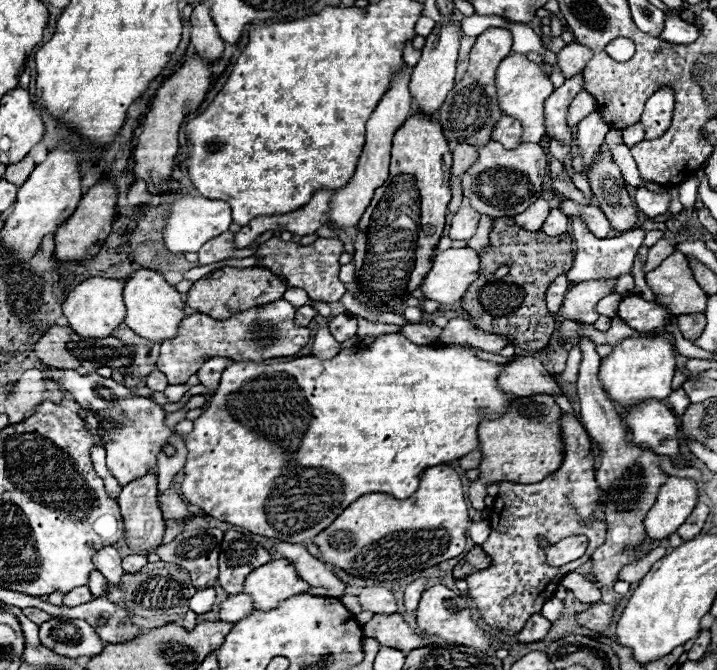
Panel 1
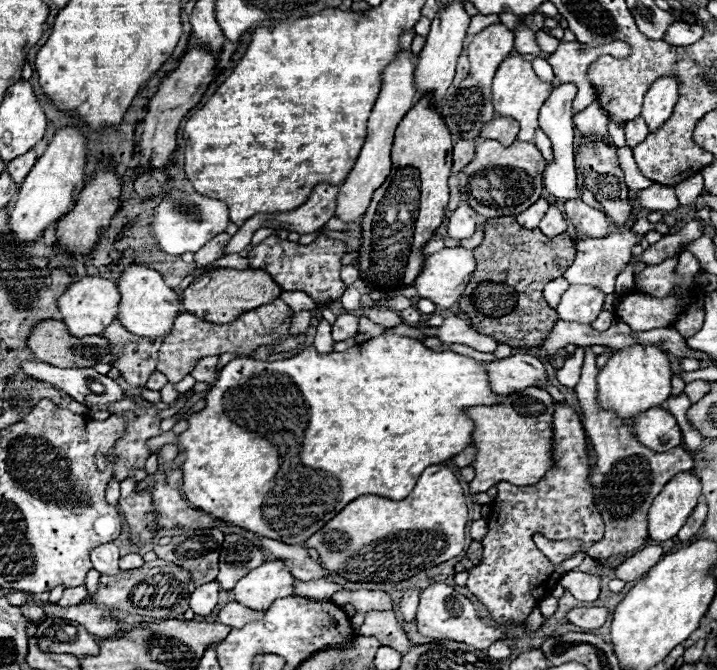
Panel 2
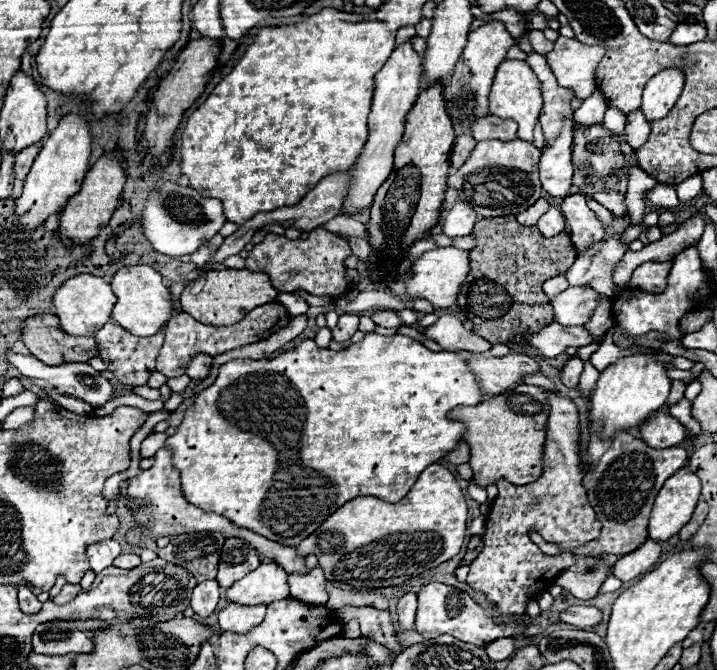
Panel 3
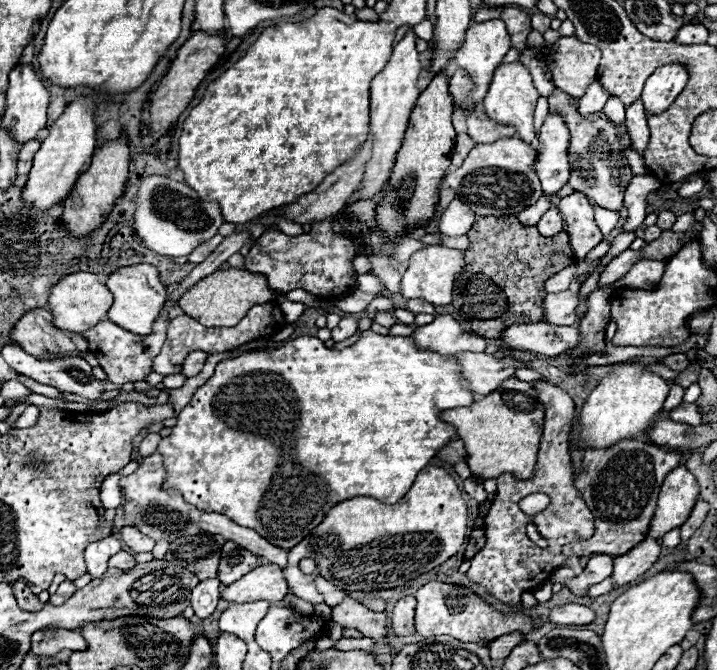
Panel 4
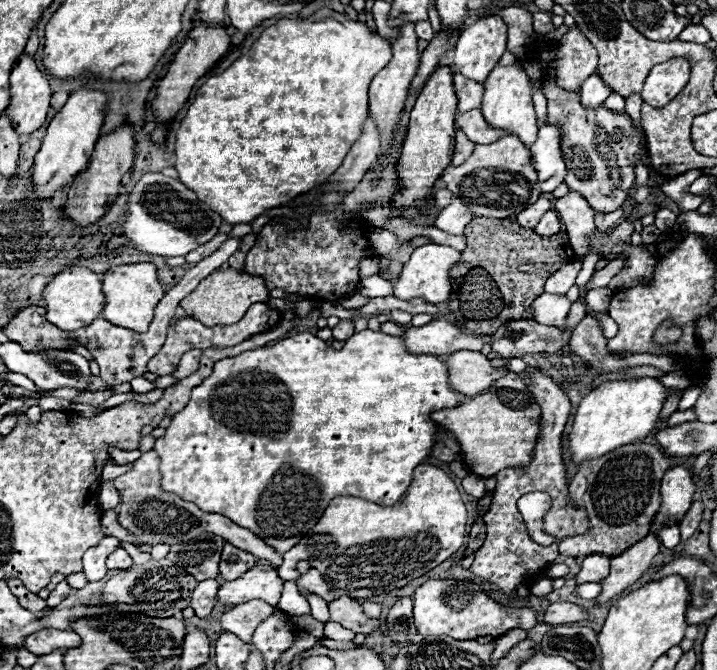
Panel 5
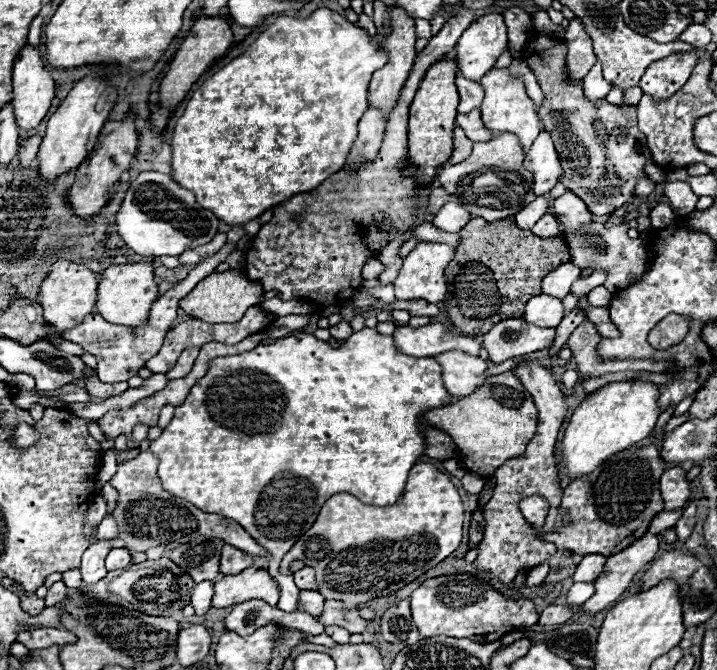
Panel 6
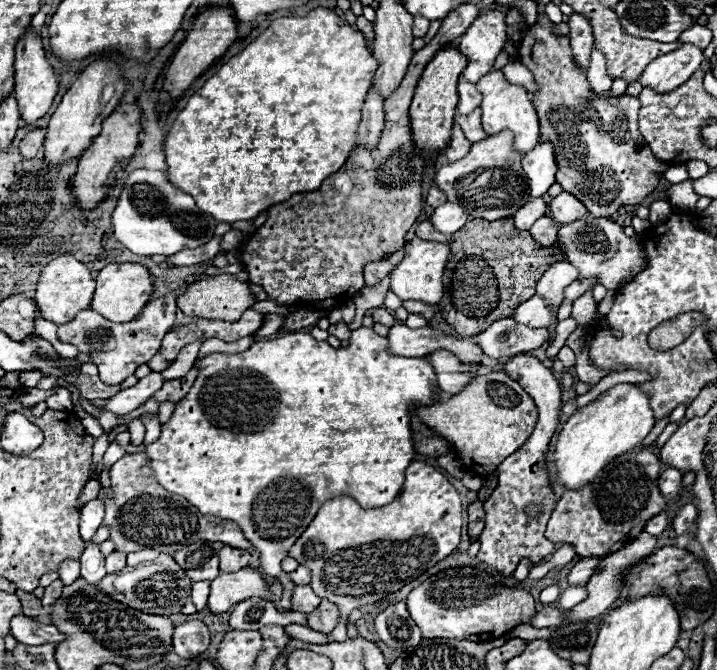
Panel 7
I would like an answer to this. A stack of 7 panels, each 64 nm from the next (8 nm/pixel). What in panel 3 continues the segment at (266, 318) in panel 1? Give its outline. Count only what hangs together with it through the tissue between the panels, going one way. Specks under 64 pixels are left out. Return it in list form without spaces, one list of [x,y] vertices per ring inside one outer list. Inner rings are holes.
[[[270,302],[270,304],[264,304],[260,308],[250,310],[240,322],[236,322],[232,326],[206,326],[206,324],[194,320],[186,312],[176,314],[166,324],[166,330],[164,330],[166,340],[164,340],[164,346],[162,346],[160,354],[158,354],[156,370],[162,372],[166,378],[178,378],[178,376],[182,376],[186,372],[190,358],[194,358],[196,354],[218,356],[222,352],[228,352],[228,350],[234,350],[234,348],[240,348],[240,346],[262,342],[262,340],[270,338],[272,334],[280,332],[282,328],[286,328],[288,322],[290,322],[290,314],[280,302]]]

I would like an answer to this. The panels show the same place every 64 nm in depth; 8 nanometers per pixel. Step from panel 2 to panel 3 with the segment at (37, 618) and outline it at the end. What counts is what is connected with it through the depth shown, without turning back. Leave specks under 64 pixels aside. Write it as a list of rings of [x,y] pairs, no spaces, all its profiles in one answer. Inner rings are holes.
[[[18,586],[18,602],[24,614],[38,614],[42,608],[42,602],[38,602],[38,598],[26,586]]]

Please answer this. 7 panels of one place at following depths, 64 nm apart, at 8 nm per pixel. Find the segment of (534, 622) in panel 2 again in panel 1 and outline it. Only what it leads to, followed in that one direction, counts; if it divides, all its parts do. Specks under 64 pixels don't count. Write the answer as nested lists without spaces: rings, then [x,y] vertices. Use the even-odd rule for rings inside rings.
[[[534,614],[534,616],[526,622],[526,626],[518,632],[518,642],[520,642],[520,644],[540,642],[540,640],[544,640],[544,638],[548,636],[550,626],[552,626],[552,622],[548,622],[548,620],[546,620],[544,616],[540,616],[540,614]]]

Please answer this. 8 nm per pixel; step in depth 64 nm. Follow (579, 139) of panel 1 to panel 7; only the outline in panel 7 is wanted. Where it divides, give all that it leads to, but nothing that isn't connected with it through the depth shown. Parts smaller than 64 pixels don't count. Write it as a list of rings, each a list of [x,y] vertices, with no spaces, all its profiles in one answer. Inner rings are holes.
[[[592,50],[592,58],[590,58],[590,68],[586,72],[586,78],[590,82],[590,88],[594,94],[604,94],[610,90],[612,86],[612,78],[606,76],[606,58],[598,52]]]

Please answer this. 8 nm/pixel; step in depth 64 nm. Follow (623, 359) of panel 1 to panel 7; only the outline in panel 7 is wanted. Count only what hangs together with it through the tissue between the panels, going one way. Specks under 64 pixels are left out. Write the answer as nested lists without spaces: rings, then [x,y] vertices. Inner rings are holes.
[[[616,384],[602,392],[594,402],[578,408],[558,436],[554,448],[558,482],[562,482],[566,490],[584,486],[584,482],[592,480],[612,458],[640,444],[652,430],[654,422],[650,394],[644,394],[636,384]]]

